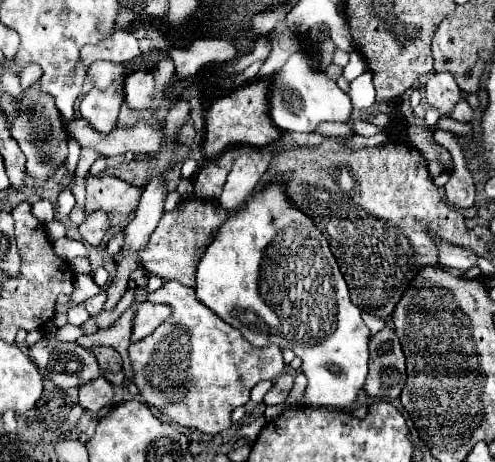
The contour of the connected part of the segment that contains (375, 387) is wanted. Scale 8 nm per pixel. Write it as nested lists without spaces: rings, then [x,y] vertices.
[[[385,325],[369,341],[369,375],[365,393],[371,397],[385,397],[389,401],[401,395],[405,385],[405,357],[395,331]]]

